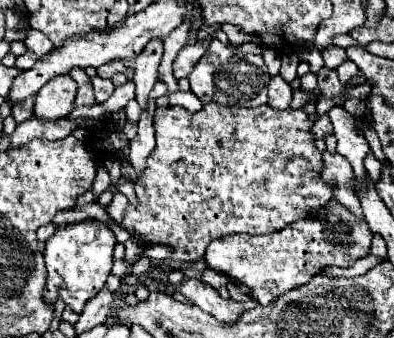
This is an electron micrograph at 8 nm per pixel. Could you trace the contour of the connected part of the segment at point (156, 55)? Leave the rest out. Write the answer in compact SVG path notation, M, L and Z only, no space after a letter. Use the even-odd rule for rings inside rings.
M153 39L145 51L135 59L135 75L133 81L137 85L137 103L141 107L147 105L147 95L157 81L157 69L163 57L163 39Z

